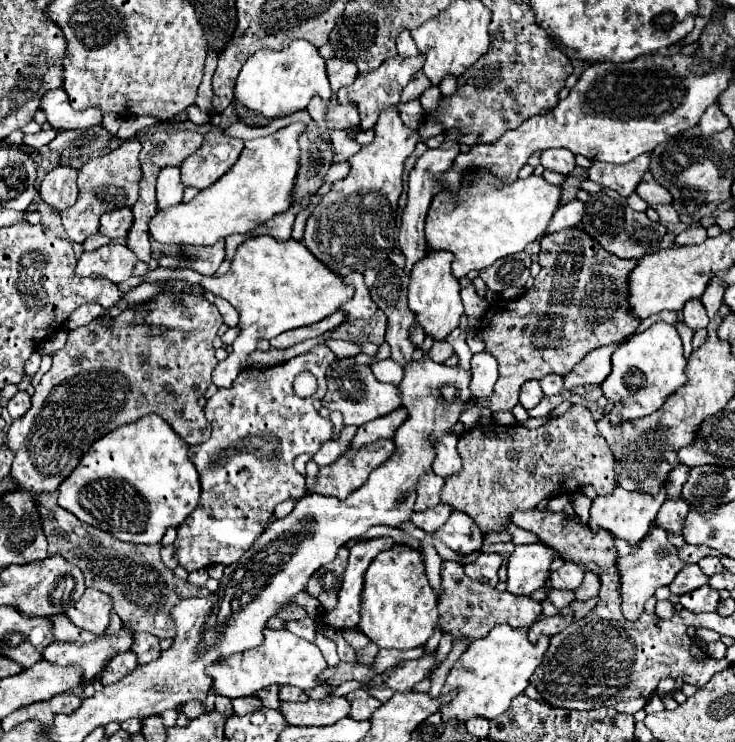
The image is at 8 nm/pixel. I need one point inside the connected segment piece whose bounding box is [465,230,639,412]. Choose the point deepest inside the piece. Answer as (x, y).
(574, 269)

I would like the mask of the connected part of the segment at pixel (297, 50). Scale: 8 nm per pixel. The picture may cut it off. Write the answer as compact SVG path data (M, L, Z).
M293 40L289 48L283 52L271 52L271 50L259 50L255 52L241 68L235 88L235 116L239 122L247 126L263 126L259 118L265 118L267 122L289 116L297 110L305 110L309 100L313 96L319 96L321 100L329 100L333 96L329 84L327 84L327 72L325 72L325 60L319 56L313 44L307 44L305 40Z

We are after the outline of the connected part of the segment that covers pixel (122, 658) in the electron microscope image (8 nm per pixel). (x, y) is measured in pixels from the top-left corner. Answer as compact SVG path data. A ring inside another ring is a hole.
M131 650L115 654L103 670L103 680L105 682L117 682L123 676L127 676L129 672L133 672L135 666L137 666L137 660L135 660L135 654Z

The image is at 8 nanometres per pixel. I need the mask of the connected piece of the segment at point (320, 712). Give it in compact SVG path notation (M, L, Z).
M327 696L323 700L307 702L281 702L279 712L291 726L329 726L345 718L349 712L345 698Z

